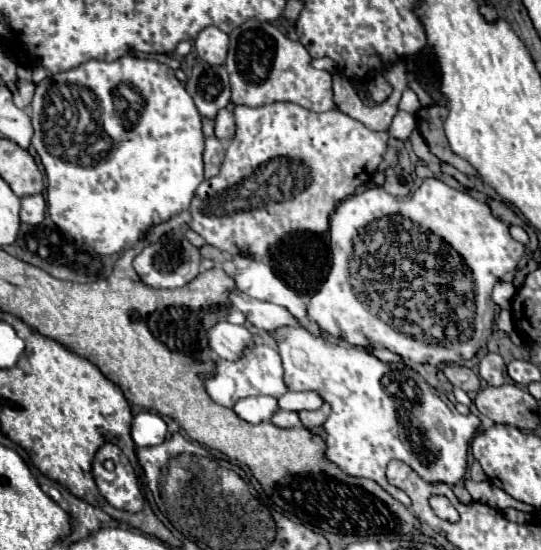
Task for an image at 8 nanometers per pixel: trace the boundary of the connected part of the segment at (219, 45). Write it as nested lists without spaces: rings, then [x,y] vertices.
[[[215,25],[205,27],[195,39],[195,49],[199,59],[203,59],[209,65],[223,65],[227,47],[229,47],[229,35]]]

